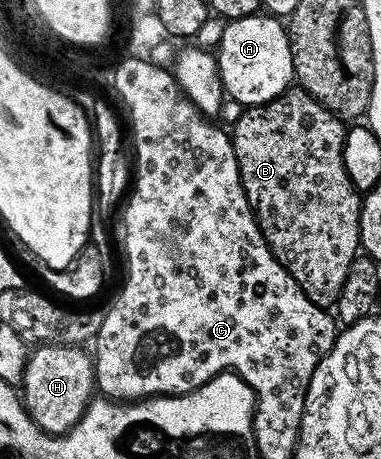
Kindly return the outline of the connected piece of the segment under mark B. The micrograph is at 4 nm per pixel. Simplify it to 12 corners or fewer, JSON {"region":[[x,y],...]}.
{"region":[[301,87],[230,129],[252,216],[331,310],[361,252],[345,122]]}

